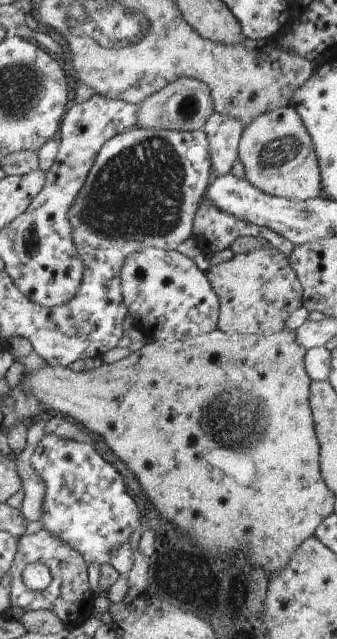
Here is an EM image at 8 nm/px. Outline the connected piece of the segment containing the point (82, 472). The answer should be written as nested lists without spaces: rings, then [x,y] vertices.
[[[44,434],[32,462],[46,486],[41,518],[43,530],[60,536],[60,540],[76,548],[88,563],[110,562],[110,552],[126,544],[134,532],[142,530],[138,504],[128,494],[122,478],[124,471],[106,462],[91,444]]]

